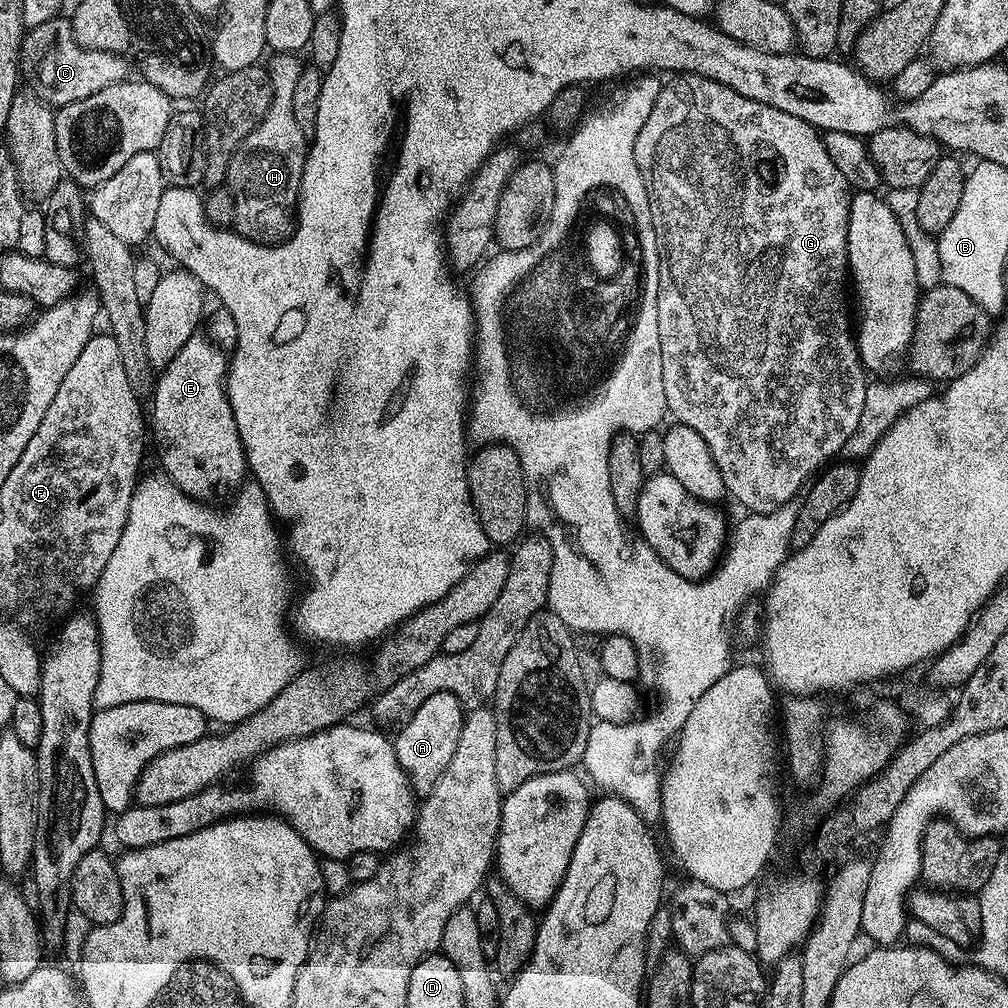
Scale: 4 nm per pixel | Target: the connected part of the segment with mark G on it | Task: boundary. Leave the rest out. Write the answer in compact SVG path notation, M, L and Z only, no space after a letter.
M676 74L669 80L672 81L661 87L658 102L654 102L654 110L650 112L650 118L646 120L646 126L642 126L642 131L638 134L638 142L635 143L634 148L634 158L638 162L640 173L644 175L644 181L646 182L646 190L650 198L650 214L654 218L654 230L658 234L658 246L660 247L660 263L658 265L660 273L655 273L654 276L654 279L658 282L658 298L654 303L658 306L658 342L662 345L662 386L666 389L666 402L668 403L671 419L677 424L685 424L696 430L710 448L710 452L718 464L718 470L721 471L727 495L731 498L733 496L748 512L773 512L778 510L778 506L795 501L801 495L805 485L829 461L841 455L843 444L858 427L859 418L862 416L866 401L866 390L870 380L866 375L865 366L860 360L860 352L856 349L853 321L852 324L848 321L850 292L846 285L850 280L848 274L848 215L850 214L850 202L852 201L850 185L848 179L842 174L842 170L838 170L838 166L834 166L830 154L826 154L826 146L821 133L817 129L811 128L806 122L802 122L802 118L794 118L794 114L782 114L782 110L778 110L774 106L766 106L762 102L742 98L742 94L730 90L730 86L722 86L710 78Z

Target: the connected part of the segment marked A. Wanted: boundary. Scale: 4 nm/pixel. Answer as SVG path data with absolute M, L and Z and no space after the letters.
M439 692L430 694L422 706L418 706L418 714L406 722L404 728L395 733L394 743L398 762L412 783L413 792L421 797L428 796L434 790L434 782L442 778L442 770L450 766L450 758L454 758L454 750L458 750L458 734L462 734L462 722L466 709L454 694Z

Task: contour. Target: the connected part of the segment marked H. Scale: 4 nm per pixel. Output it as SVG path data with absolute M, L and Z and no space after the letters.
M276 54L266 64L272 83L272 102L266 118L246 137L232 156L226 188L234 194L234 231L253 244L283 244L296 231L302 170L310 147L309 137L294 119L294 86L302 67L296 54Z

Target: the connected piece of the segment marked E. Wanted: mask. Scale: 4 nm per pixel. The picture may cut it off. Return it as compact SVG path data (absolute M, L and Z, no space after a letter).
M197 334L155 377L150 403L150 440L156 443L163 475L201 502L231 497L249 471L226 381L229 357L208 336Z

